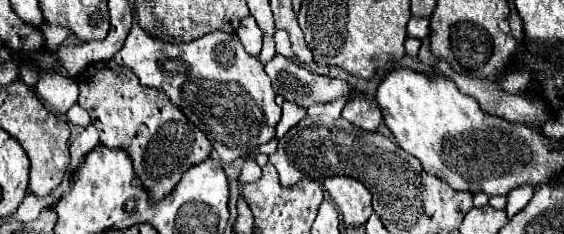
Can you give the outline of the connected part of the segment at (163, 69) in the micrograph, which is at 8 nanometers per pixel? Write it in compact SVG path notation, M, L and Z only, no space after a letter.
M134 23L122 51L118 53L118 57L114 57L114 61L122 67L132 69L144 87L166 91L172 103L178 105L182 113L186 113L186 117L208 137L208 141L212 141L212 147L218 151L224 163L246 157L246 151L256 151L258 145L268 143L276 133L276 123L280 121L282 111L274 101L276 93L272 89L270 77L266 77L258 57L252 57L242 49L242 43L234 33L214 31L182 45L166 45L166 41L154 41L142 27Z

